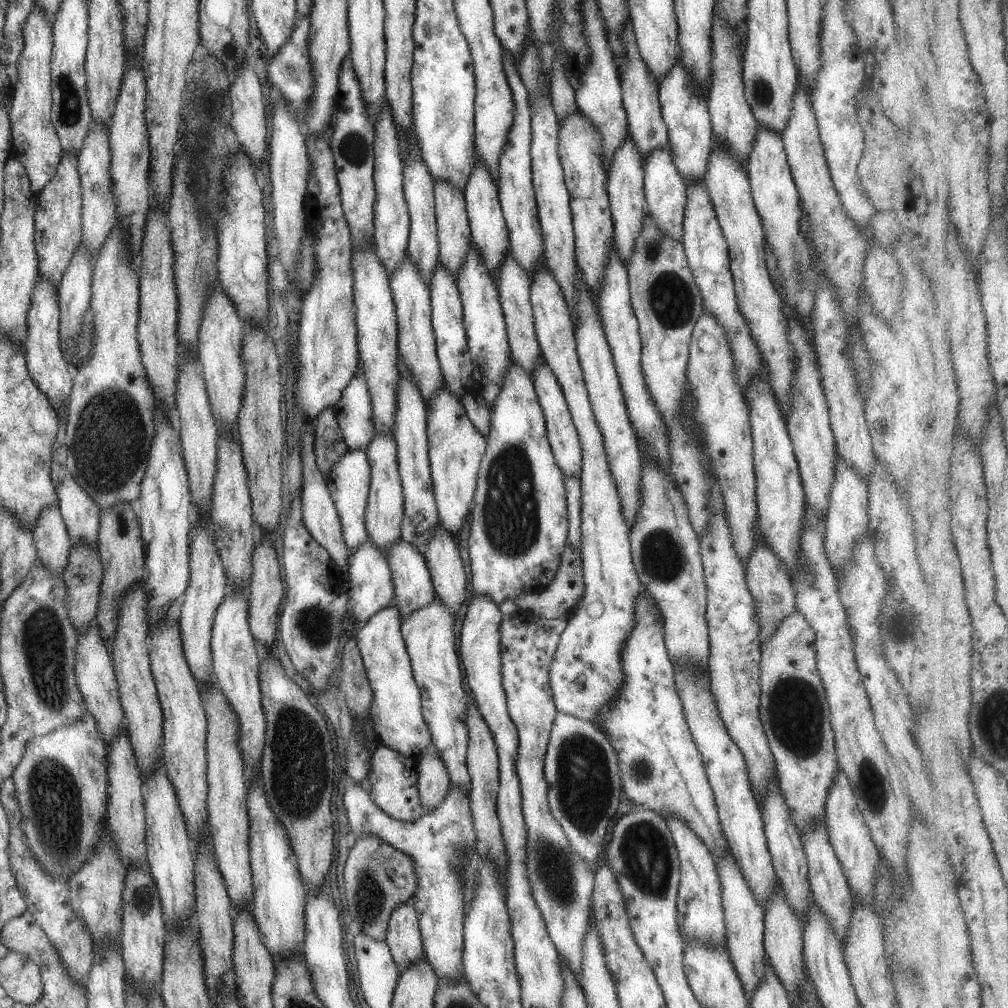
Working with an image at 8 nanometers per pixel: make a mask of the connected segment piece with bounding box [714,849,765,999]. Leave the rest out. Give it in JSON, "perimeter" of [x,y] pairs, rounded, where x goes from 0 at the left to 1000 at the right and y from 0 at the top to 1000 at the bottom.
{"perimeter":[[[719,842],[717,847],[709,849],[708,857],[713,877],[715,877],[719,939],[727,955],[731,972],[735,975],[736,983],[744,991],[755,974],[755,968],[757,968],[757,949],[759,949],[757,938],[758,905],[755,903],[755,897],[748,893],[747,888],[745,888],[729,852],[725,849],[725,844]]]}

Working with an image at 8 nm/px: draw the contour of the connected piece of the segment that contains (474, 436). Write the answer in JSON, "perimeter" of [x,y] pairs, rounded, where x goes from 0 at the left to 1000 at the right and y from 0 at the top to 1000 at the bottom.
{"perimeter":[[[438,383],[432,389],[423,402],[427,474],[436,522],[439,522],[449,534],[453,535],[461,512],[468,503],[474,462],[482,445],[482,437],[465,419],[457,398],[445,389],[443,383]]]}

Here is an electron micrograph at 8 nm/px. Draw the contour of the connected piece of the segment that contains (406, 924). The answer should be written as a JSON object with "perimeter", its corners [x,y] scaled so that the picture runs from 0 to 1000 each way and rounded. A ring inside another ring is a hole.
{"perimeter":[[[408,894],[396,897],[386,907],[384,921],[381,933],[396,963],[421,949],[414,907]]]}

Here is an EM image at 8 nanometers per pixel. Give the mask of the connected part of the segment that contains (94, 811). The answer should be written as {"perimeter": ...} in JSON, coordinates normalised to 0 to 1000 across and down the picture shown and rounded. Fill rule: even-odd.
{"perimeter":[[[86,705],[80,708],[76,716],[61,720],[51,728],[31,733],[26,738],[21,756],[10,770],[14,775],[15,794],[18,794],[23,833],[26,834],[27,841],[47,867],[63,871],[64,875],[67,875],[76,863],[80,863],[78,861],[80,857],[86,855],[94,835],[100,831],[102,819],[105,819],[103,816],[106,794],[105,749],[106,739],[100,734],[94,714]]]}

